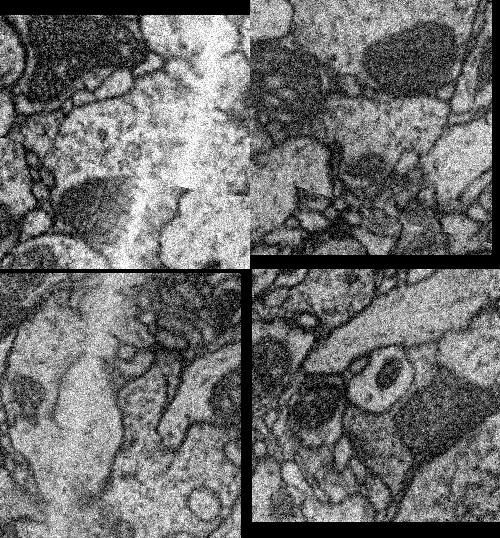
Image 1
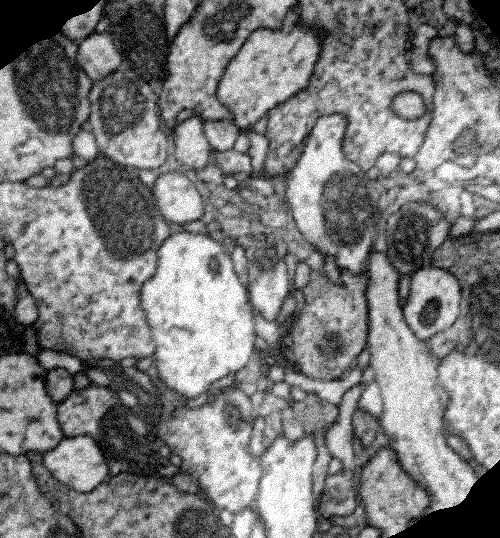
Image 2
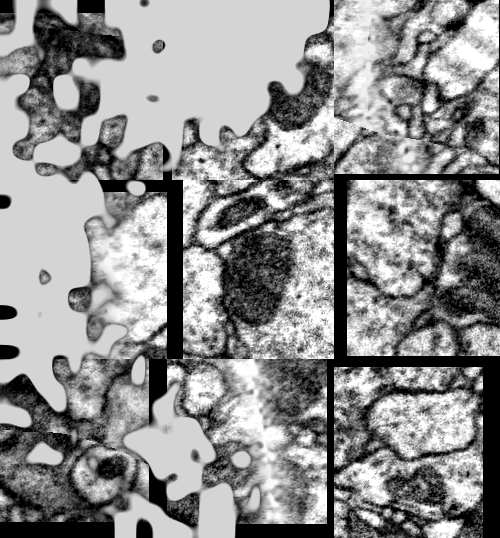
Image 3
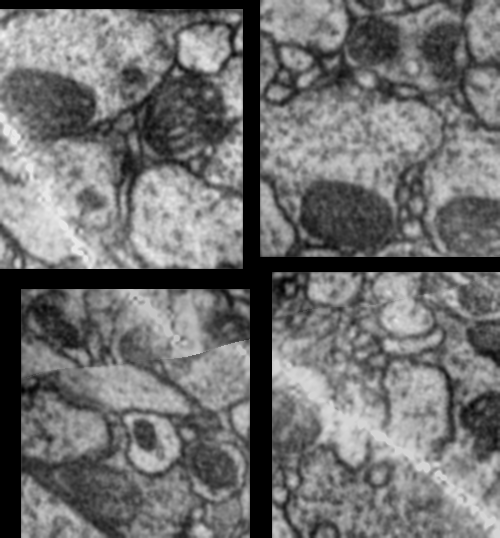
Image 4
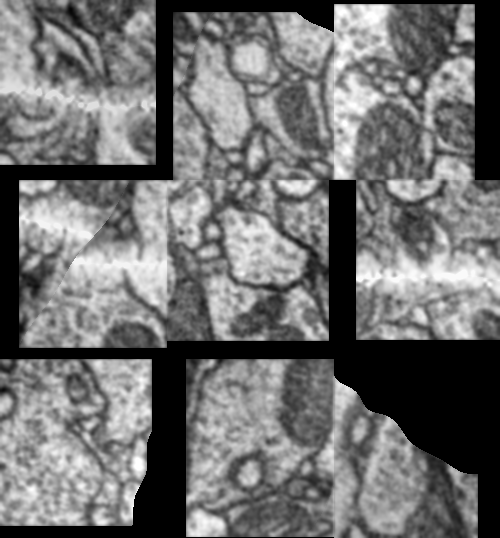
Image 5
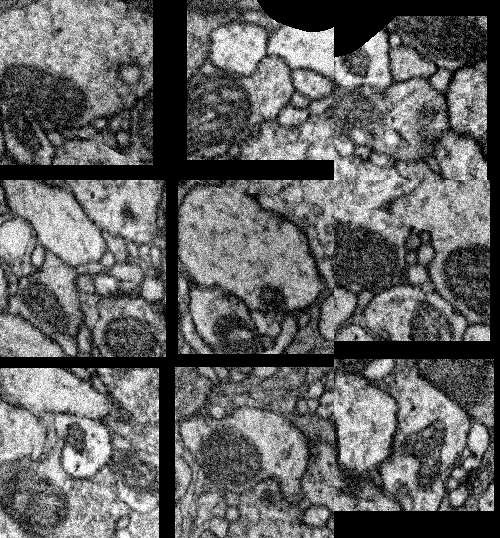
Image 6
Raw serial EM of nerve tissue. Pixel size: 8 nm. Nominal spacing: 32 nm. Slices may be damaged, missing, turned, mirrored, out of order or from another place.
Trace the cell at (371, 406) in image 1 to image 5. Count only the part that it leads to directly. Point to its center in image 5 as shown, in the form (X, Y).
(408, 180)

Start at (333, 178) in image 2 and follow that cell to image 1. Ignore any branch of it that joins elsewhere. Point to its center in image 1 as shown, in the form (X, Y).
(233, 387)

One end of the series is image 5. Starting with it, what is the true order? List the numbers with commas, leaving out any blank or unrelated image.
5, 6, 4, 3, 2, 1

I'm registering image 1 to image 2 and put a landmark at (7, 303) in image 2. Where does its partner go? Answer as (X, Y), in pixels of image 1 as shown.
(105, 72)

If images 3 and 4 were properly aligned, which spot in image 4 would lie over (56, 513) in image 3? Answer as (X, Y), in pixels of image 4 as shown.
(193, 490)

